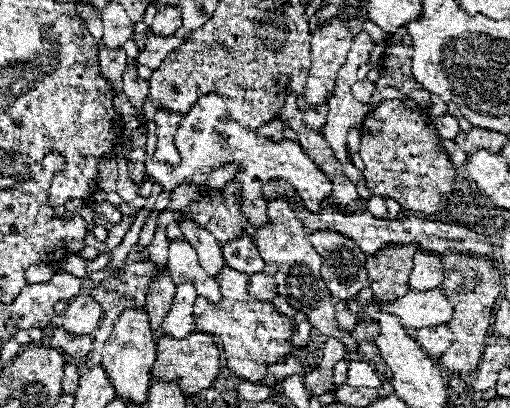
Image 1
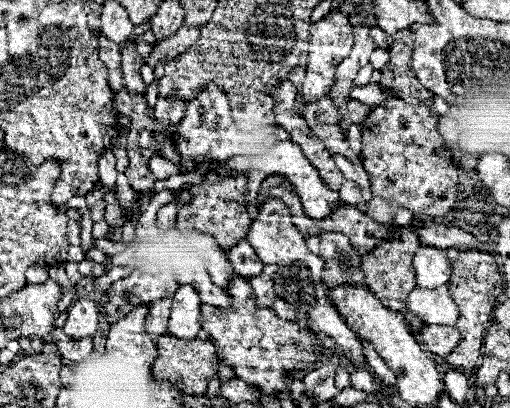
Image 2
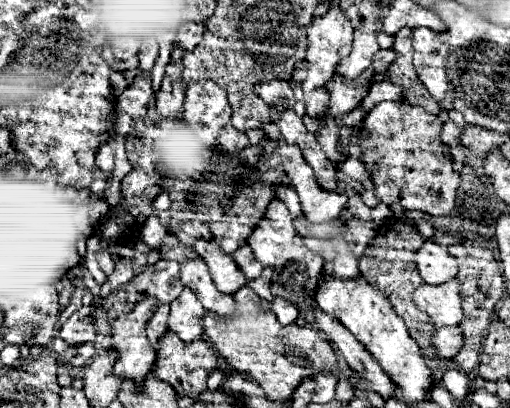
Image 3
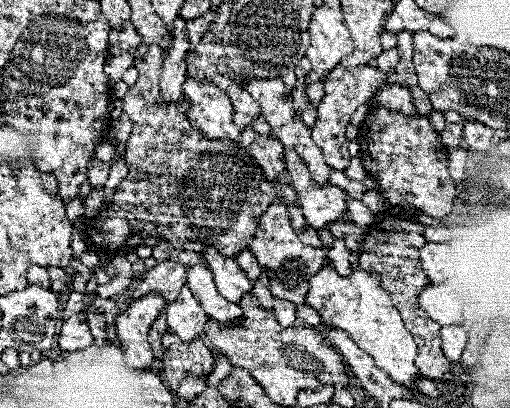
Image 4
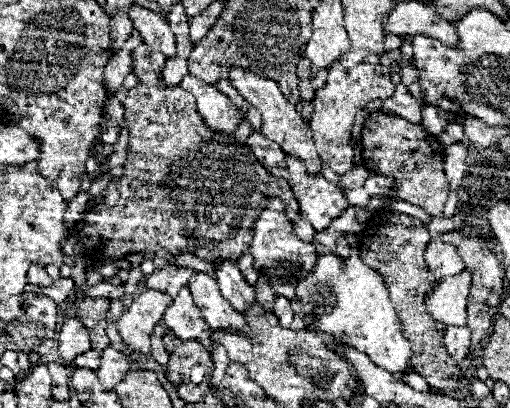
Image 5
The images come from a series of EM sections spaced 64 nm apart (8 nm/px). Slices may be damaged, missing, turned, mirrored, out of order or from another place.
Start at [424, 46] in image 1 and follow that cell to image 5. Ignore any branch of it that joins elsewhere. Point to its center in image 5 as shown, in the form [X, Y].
[506, 78]

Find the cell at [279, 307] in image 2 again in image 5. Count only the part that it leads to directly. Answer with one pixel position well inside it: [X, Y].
[283, 307]

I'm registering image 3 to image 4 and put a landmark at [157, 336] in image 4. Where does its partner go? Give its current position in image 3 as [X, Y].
[157, 336]

